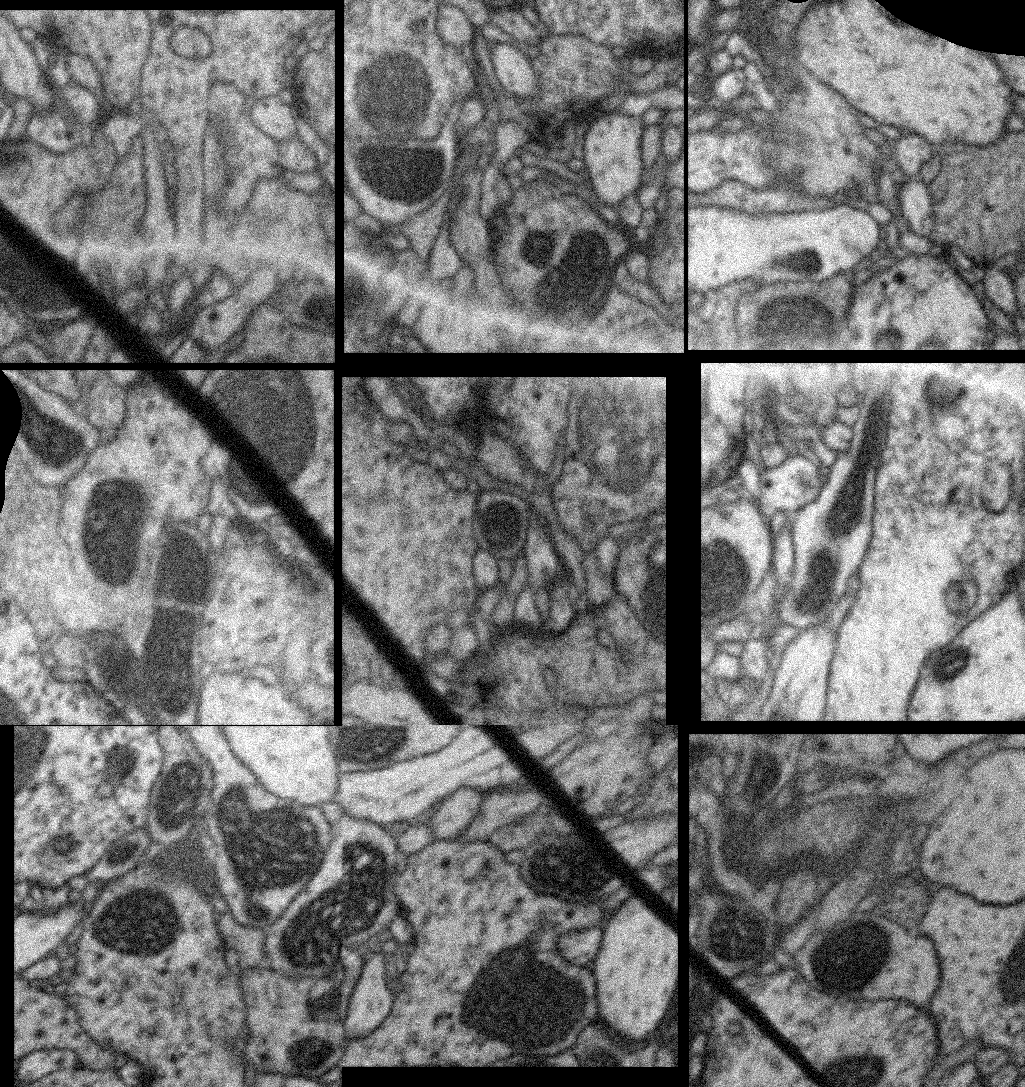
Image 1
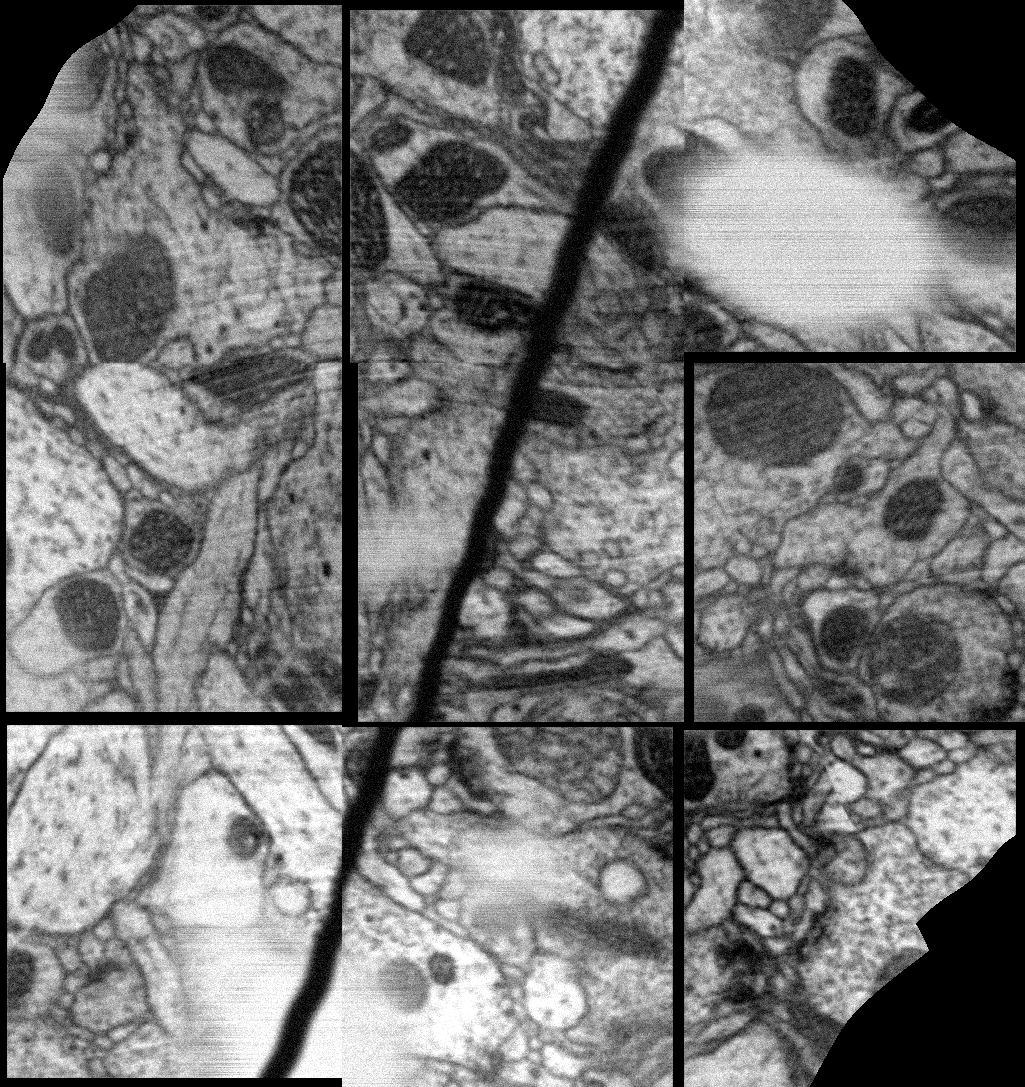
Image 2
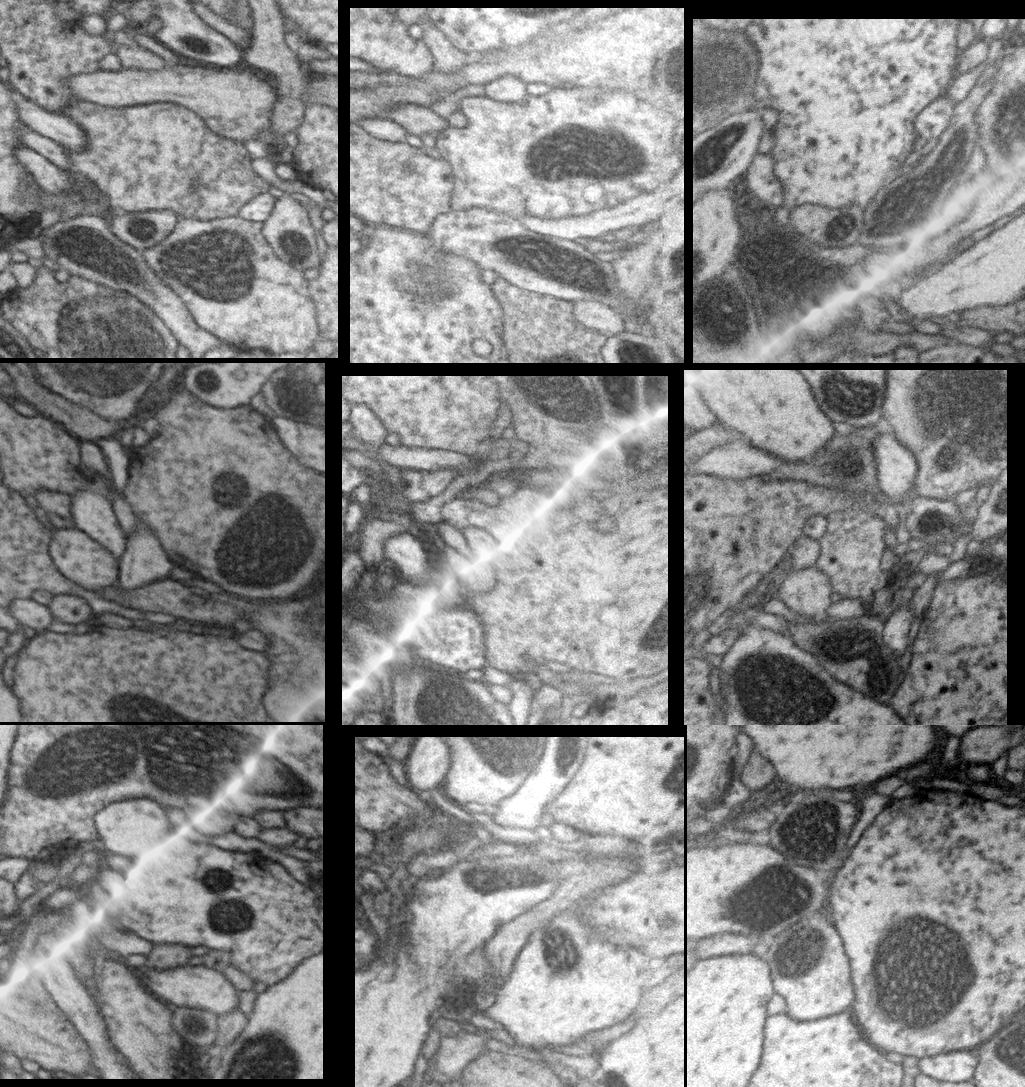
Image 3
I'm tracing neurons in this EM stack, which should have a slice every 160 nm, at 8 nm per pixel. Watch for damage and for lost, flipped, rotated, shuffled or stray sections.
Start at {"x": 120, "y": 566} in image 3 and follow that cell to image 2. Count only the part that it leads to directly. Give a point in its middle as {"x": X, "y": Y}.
{"x": 722, "y": 877}

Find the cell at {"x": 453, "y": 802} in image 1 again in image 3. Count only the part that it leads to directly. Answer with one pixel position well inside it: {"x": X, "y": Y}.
{"x": 806, "y": 592}

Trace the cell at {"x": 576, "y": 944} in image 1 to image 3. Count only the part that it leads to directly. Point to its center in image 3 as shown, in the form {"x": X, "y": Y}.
{"x": 894, "y": 631}

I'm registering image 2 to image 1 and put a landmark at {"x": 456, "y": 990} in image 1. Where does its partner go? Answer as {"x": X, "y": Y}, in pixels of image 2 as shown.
{"x": 175, "y": 232}

